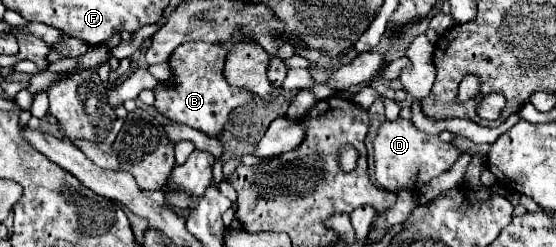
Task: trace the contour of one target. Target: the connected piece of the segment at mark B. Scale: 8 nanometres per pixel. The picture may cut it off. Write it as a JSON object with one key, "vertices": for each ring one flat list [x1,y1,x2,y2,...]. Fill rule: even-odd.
{"vertices":[[240,29,230,37,230,41,226,43,186,43,180,45,168,59,170,65,170,79,172,83,164,83,160,81,158,87,154,87,154,107,158,109,158,113,162,113,164,117,184,123,188,127,200,129,210,137,220,139,224,133,224,125,228,123,228,115,246,103,254,103,254,93,242,87,234,87,226,81,224,77,224,63,228,53,232,51,234,45,244,43,244,41,252,41,252,37,244,35]]}

